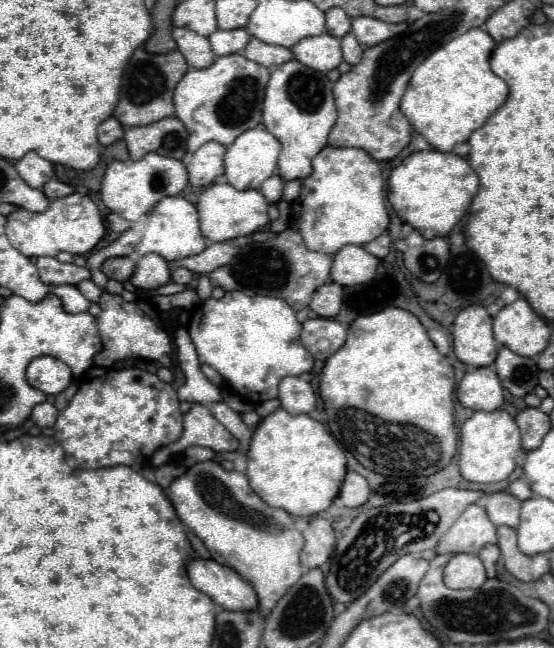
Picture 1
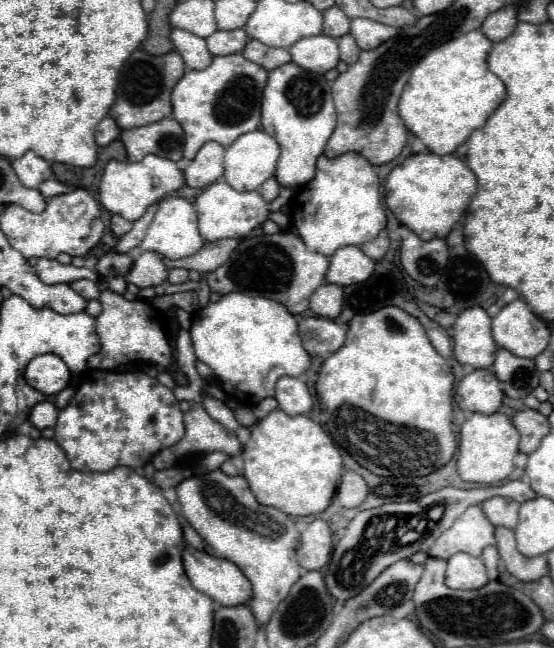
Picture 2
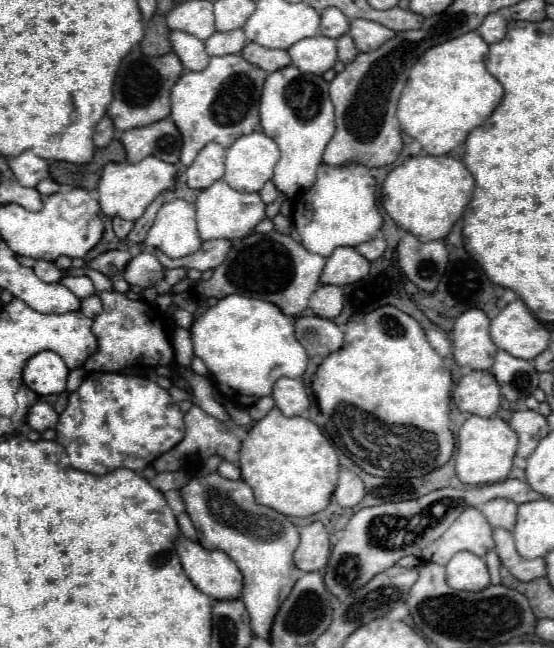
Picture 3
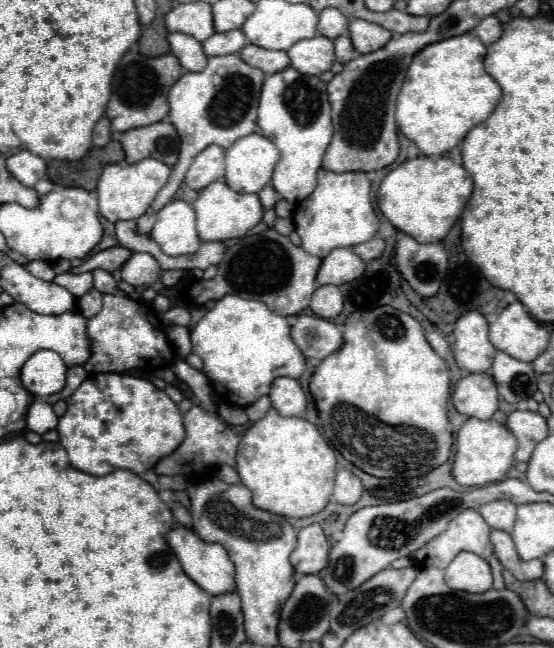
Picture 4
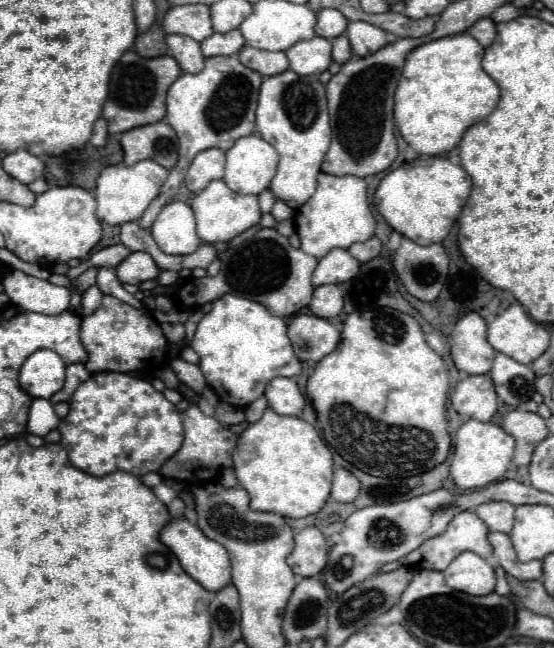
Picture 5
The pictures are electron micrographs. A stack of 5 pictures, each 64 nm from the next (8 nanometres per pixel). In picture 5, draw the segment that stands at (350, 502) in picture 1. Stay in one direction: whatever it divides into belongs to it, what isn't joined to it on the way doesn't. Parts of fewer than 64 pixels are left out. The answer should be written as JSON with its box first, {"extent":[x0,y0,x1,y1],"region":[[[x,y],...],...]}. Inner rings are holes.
{"extent":[330,468,360,502],"region":[[[338,468],[334,472],[334,484],[332,484],[330,498],[336,500],[336,502],[354,502],[358,492],[360,492],[358,478],[352,472],[348,472],[344,468]]]}

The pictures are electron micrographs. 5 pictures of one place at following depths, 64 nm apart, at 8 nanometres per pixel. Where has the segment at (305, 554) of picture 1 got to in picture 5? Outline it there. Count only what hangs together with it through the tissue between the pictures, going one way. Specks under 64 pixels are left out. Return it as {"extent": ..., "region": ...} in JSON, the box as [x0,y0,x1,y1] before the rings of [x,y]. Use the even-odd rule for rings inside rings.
{"extent":[288,526,328,578],"region":[[[308,526],[296,534],[296,546],[288,556],[288,566],[300,578],[318,576],[328,562],[328,546],[316,526]]]}

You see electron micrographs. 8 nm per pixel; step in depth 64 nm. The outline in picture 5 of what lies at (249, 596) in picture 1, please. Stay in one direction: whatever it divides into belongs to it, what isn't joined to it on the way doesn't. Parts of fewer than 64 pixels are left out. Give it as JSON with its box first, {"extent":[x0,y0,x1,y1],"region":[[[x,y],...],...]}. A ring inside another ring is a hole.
{"extent":[160,518,230,592],"region":[[[178,518],[172,520],[166,528],[162,528],[160,534],[162,544],[166,544],[178,558],[178,562],[182,564],[182,568],[186,570],[188,576],[192,576],[198,584],[202,584],[206,590],[210,592],[218,592],[220,588],[230,584],[230,560],[228,560],[228,552],[224,546],[216,544],[214,540],[208,540],[200,528],[196,528],[196,524],[188,522],[186,518]]]}

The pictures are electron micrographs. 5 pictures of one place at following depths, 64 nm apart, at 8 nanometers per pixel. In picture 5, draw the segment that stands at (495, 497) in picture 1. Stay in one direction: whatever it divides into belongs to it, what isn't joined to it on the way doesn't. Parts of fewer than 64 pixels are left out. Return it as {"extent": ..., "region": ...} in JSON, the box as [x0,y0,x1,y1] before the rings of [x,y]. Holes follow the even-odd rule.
{"extent":[476,502,516,534],"region":[[[488,502],[488,504],[482,504],[480,508],[476,508],[476,514],[486,522],[486,526],[490,530],[510,534],[512,524],[514,524],[514,510],[516,510],[516,506],[512,506],[508,502]]]}

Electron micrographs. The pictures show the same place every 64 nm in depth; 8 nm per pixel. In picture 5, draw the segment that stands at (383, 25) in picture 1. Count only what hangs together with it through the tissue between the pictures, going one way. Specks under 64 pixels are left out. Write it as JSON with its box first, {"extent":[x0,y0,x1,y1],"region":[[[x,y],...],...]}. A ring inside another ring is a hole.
{"extent":[346,22,390,56],"region":[[[350,22],[346,34],[350,38],[350,46],[356,56],[368,56],[390,42],[388,32],[368,22]]]}

